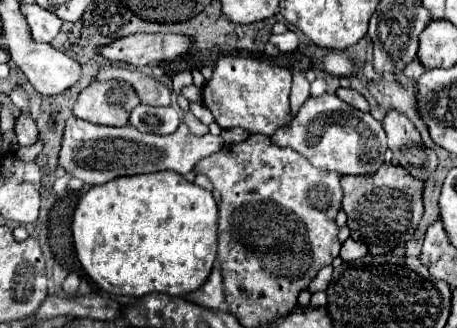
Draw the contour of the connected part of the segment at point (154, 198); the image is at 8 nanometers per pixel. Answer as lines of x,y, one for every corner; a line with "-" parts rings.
171,171
119,177
91,187
73,213
73,245
83,271
111,295
187,295
207,281
217,257
217,203
211,191

